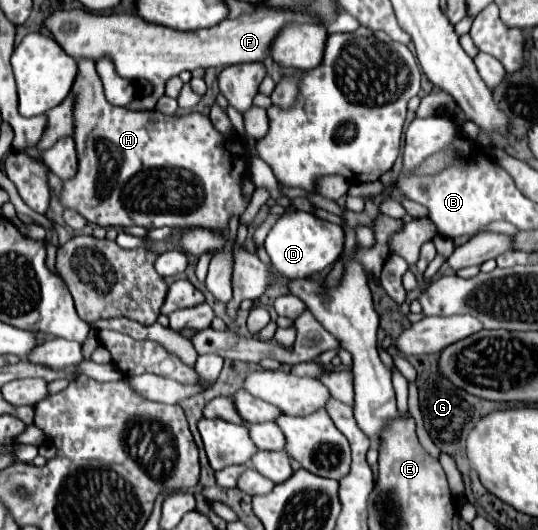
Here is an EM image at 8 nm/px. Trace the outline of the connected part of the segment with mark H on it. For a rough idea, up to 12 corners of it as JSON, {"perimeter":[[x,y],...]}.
{"perimeter":[[78,61],[78,171],[102,227],[242,215],[242,141],[200,113],[114,107]]}

